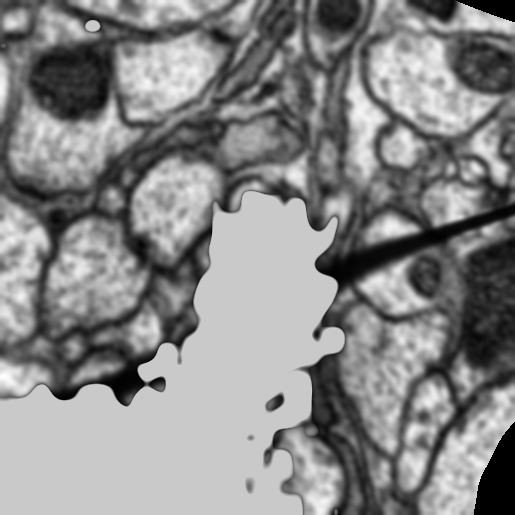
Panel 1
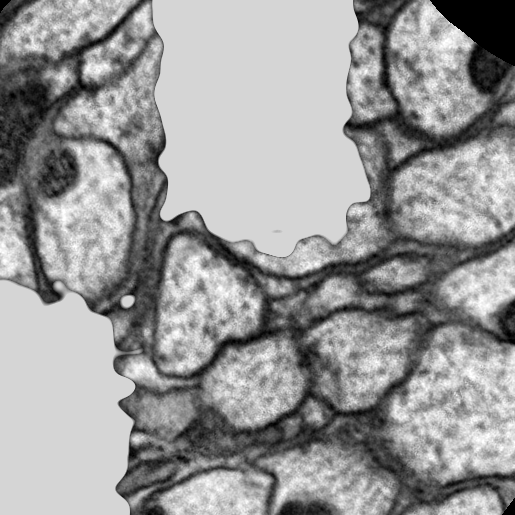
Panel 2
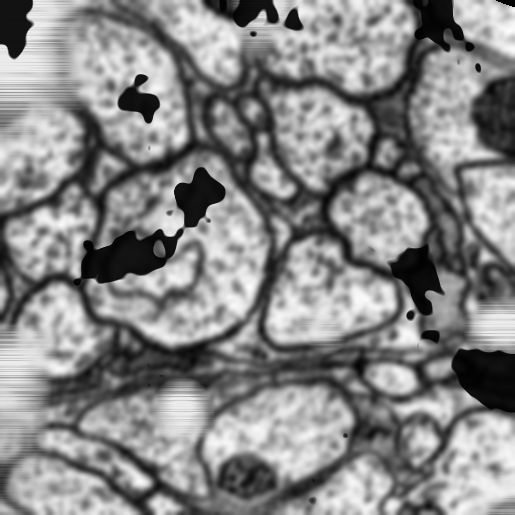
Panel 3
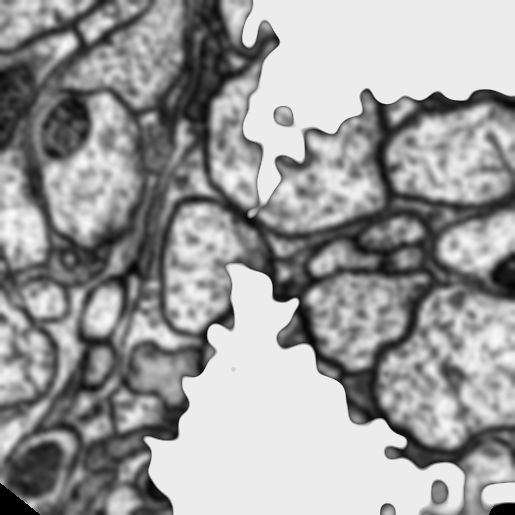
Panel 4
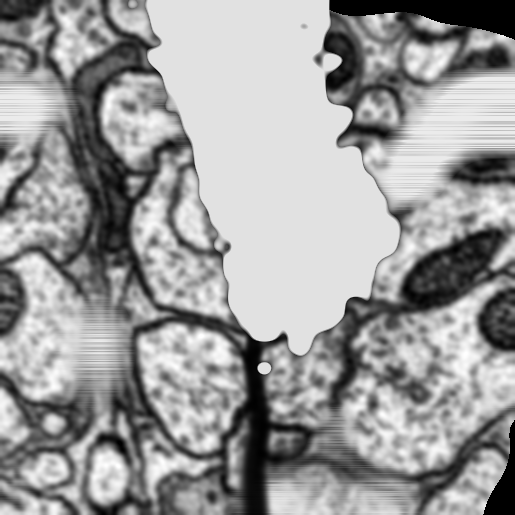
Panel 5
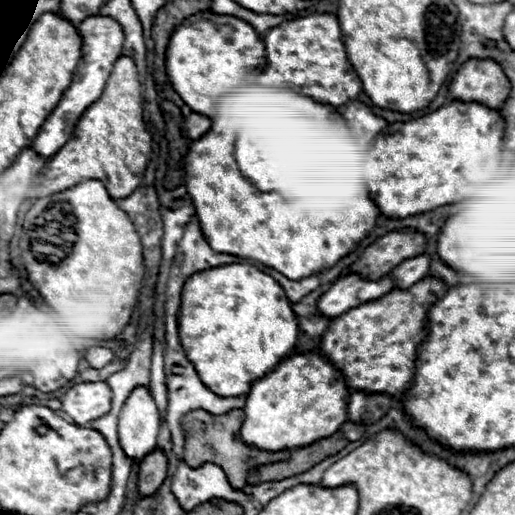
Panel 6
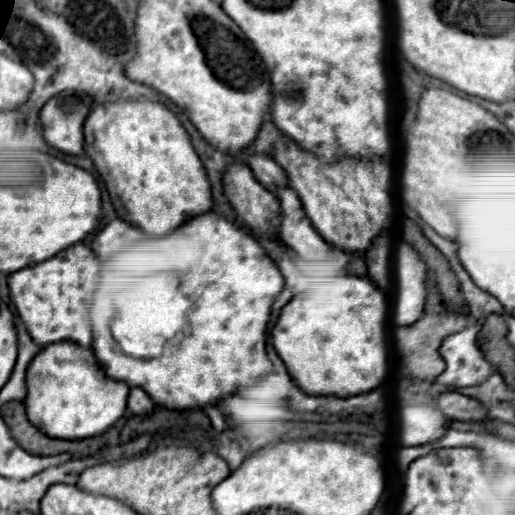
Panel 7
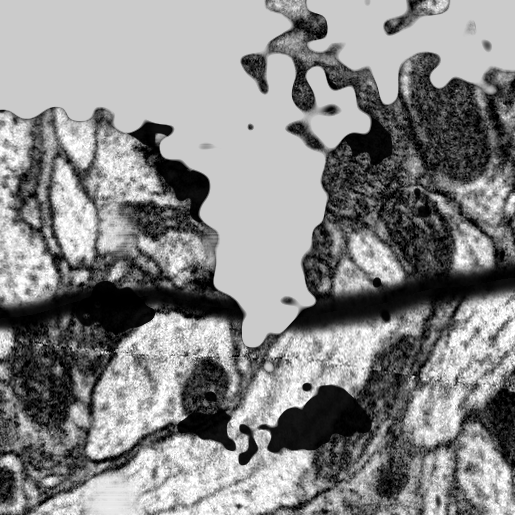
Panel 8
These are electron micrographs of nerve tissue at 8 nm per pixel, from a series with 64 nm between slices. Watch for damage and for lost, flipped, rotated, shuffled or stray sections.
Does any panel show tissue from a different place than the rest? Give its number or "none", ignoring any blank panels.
8

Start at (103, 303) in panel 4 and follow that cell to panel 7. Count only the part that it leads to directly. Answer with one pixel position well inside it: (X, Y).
(414, 426)

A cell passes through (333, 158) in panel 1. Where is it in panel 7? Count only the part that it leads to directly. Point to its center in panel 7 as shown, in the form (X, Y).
(455, 407)

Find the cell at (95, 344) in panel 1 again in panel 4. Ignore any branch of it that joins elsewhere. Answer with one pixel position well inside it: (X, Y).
(341, 254)

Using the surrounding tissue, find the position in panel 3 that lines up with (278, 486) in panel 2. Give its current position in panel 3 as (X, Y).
(465, 159)

